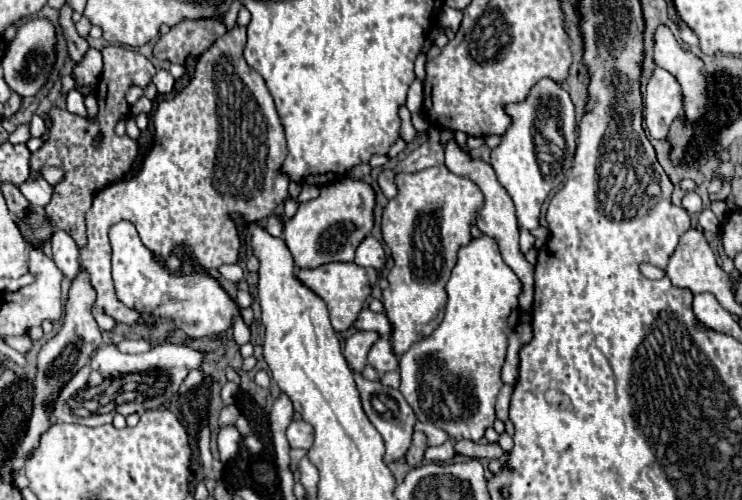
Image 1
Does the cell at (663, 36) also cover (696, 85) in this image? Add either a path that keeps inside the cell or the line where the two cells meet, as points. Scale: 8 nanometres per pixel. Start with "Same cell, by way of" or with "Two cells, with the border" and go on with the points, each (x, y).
Same cell, by way of (684, 61)

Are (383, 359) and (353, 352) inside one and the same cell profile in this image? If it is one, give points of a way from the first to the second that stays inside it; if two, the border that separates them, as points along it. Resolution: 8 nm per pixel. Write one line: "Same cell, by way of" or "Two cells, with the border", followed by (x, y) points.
Two cells, with the border (367, 363), (367, 355), (370, 351), (370, 348), (374, 345), (374, 342), (376, 342), (376, 340), (378, 340), (378, 338), (381, 337)

